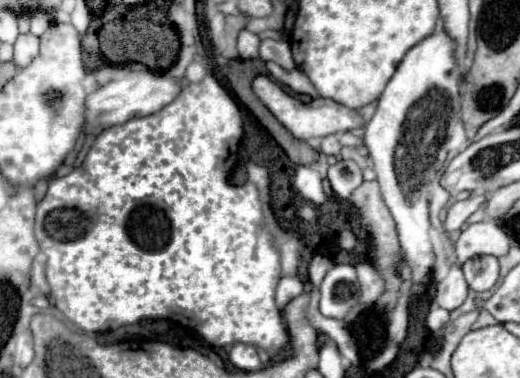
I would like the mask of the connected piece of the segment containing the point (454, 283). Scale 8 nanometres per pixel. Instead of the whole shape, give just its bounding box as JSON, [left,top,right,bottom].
[436,264,468,310]

